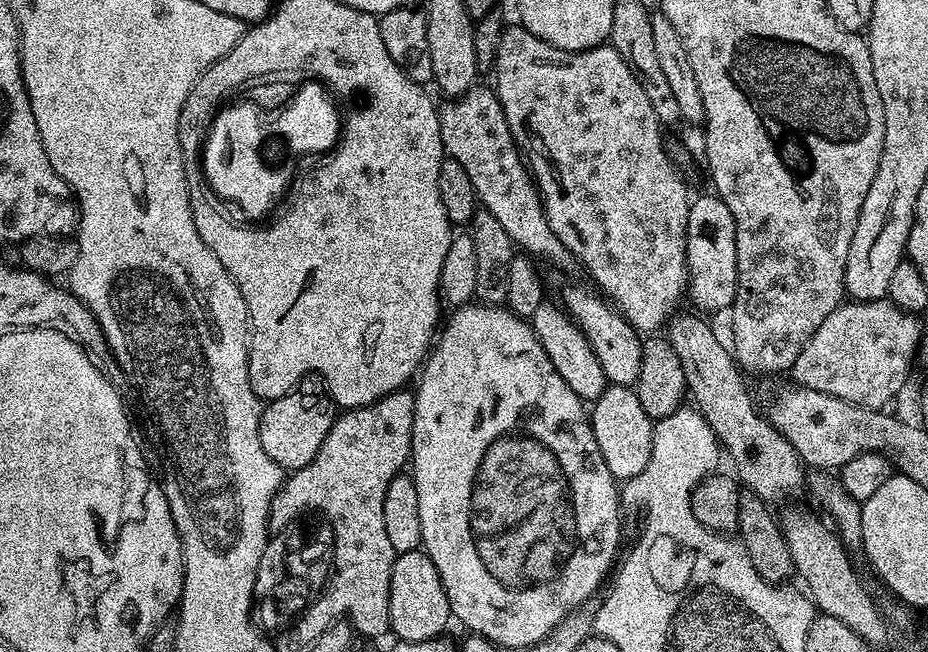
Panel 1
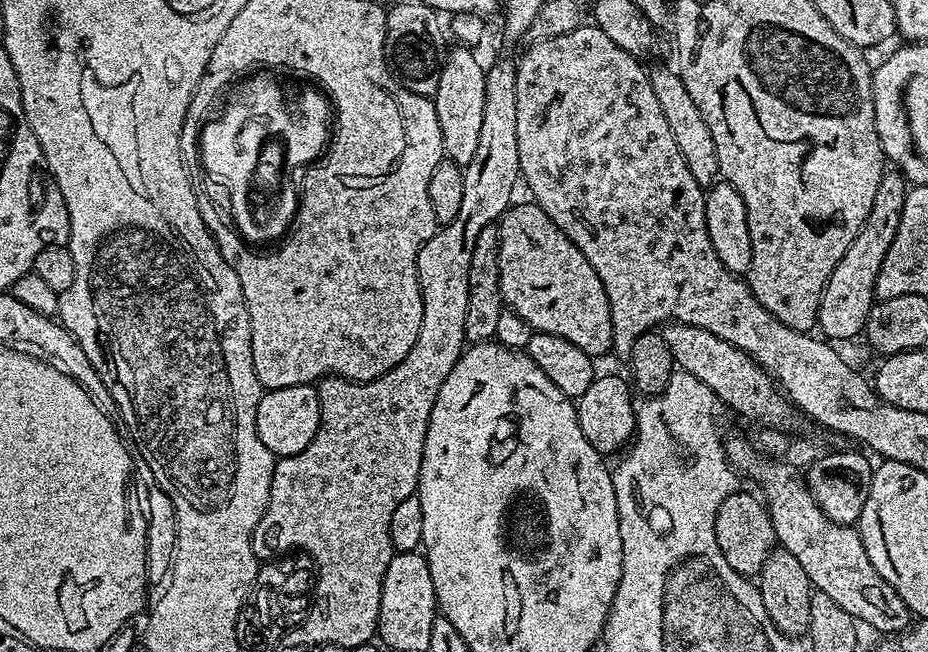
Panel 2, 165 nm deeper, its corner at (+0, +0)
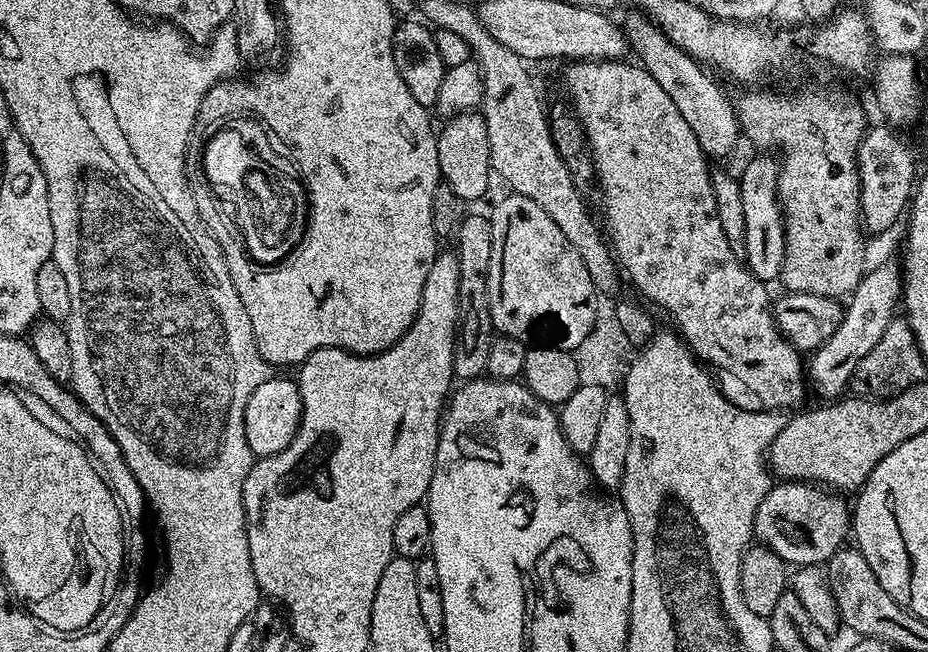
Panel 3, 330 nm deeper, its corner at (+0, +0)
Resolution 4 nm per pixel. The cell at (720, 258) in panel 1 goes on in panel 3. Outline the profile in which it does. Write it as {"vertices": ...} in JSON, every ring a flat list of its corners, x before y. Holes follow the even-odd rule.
{"vertices":[[756,154,756,157,749,162,744,168,744,173,739,173,738,179,740,181,740,189,742,190,742,218,744,219,744,255,743,260,746,263,746,267,753,272,759,280,765,282,779,281,780,271,784,265,784,251,786,250,786,242,784,241,784,218,780,210,780,200,776,197,776,182,780,179,780,164,777,161,772,161,768,154]]}

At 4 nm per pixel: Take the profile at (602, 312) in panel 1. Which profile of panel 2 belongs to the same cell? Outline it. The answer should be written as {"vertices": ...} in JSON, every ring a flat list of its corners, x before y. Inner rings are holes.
{"vertices":[[534,202,513,203,500,217,498,274,505,305,526,318,533,332,558,334,574,342,587,356,599,358,612,348,612,311,606,290,594,274,594,266,582,258,582,250,550,222]]}

